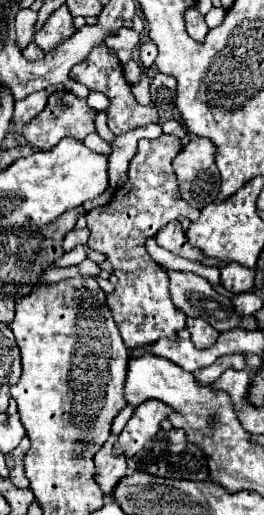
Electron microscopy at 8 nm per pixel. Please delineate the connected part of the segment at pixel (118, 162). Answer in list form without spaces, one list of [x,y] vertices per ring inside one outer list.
[[[146,124],[140,128],[134,128],[126,134],[120,134],[112,142],[112,154],[110,154],[110,186],[118,188],[126,182],[128,178],[128,164],[134,156],[134,144],[142,138],[158,138],[162,134],[160,124]]]

